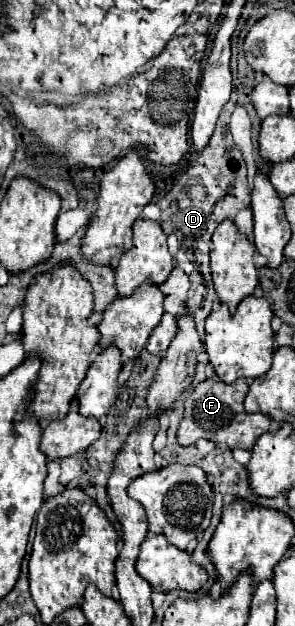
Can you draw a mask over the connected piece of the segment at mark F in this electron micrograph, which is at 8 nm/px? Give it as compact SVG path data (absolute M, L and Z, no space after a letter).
M216 376L206 378L184 400L184 418L176 430L176 440L180 446L192 446L196 440L204 438L214 442L216 446L226 446L230 450L244 448L250 450L258 436L270 430L270 418L264 414L246 414L244 412L244 396L248 392L246 378L240 378L232 384L224 384L216 380Z

